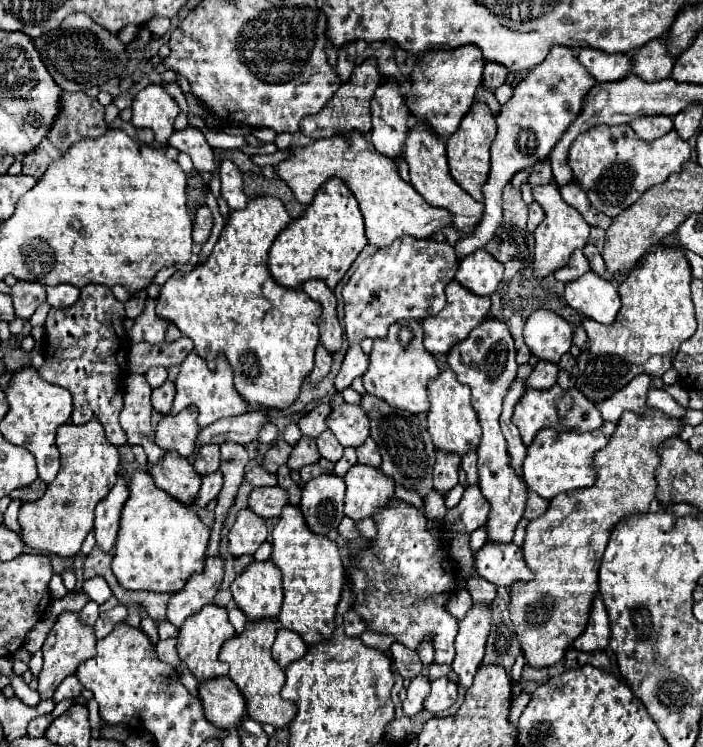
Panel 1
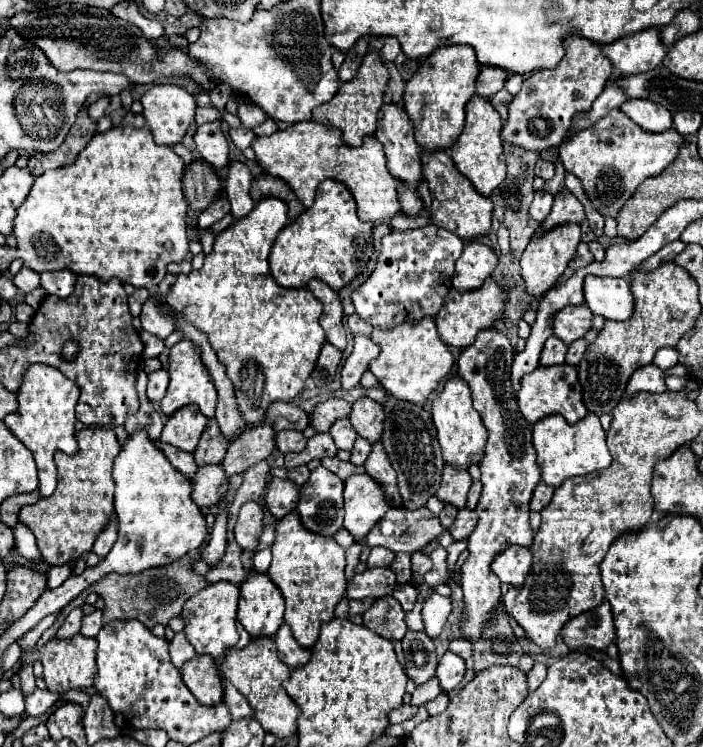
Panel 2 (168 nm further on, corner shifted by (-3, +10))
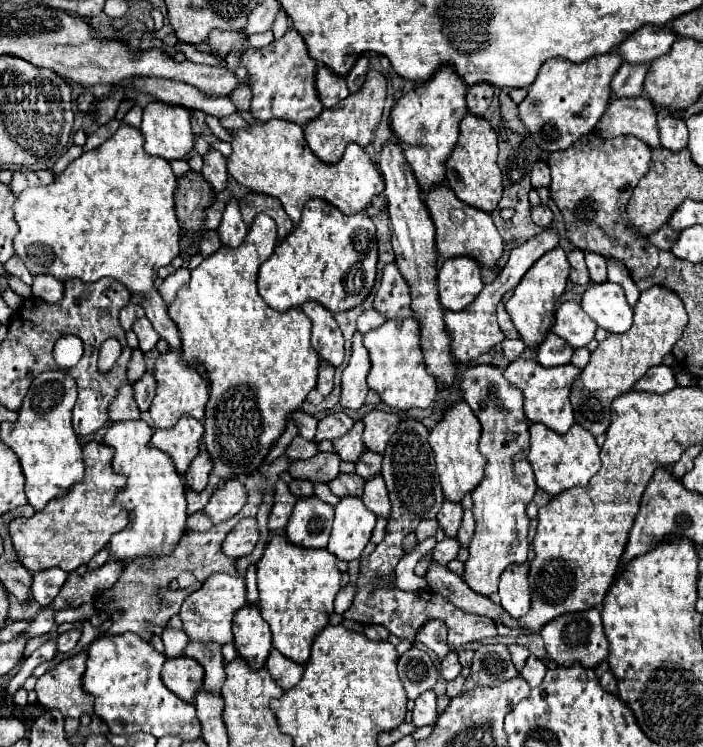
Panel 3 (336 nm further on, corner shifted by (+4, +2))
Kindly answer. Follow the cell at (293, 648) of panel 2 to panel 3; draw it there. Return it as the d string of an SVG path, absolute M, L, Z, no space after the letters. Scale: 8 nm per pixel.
M271 649L271 655L269 655L265 667L273 673L271 677L273 677L285 691L291 689L291 687L295 687L295 685L301 681L303 671L305 671L303 665L299 665L299 663L287 659L287 657L283 657L277 649Z

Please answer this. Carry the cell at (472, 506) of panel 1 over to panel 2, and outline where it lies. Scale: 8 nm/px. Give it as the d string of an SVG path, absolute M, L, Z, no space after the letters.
M460 509L458 515L456 515L456 519L454 519L454 523L452 523L452 527L450 527L448 531L450 531L450 535L454 537L454 541L460 541L460 539L466 539L466 537L474 531L476 523L478 523L476 511Z

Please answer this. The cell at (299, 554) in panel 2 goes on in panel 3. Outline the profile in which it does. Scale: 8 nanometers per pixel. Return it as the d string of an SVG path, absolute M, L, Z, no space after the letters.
M275 535L269 545L265 547L265 553L257 565L257 583L259 583L259 607L263 619L271 627L273 635L273 647L279 649L285 657L289 657L295 663L305 663L311 651L311 643L315 635L327 625L329 615L333 613L333 599L337 591L341 589L341 573L335 565L337 557L333 553L327 553L327 549L305 549L293 545L287 537Z

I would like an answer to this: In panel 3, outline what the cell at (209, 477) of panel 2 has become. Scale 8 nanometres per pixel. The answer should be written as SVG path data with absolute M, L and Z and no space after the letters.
M227 479L227 481L221 481L217 485L217 489L211 493L211 499L205 505L203 513L213 523L221 523L221 521L233 517L235 513L239 513L243 507L243 501L245 501L243 485L235 479Z

